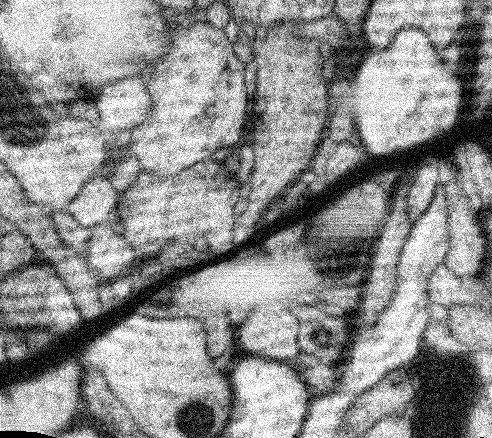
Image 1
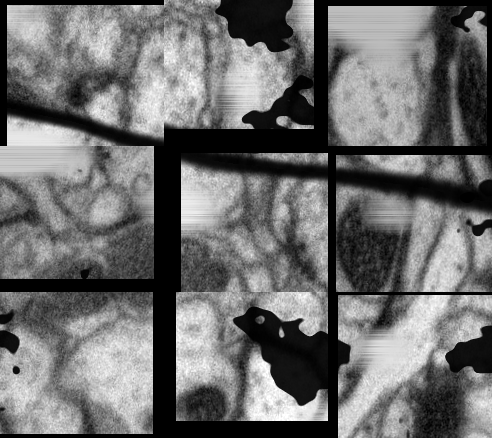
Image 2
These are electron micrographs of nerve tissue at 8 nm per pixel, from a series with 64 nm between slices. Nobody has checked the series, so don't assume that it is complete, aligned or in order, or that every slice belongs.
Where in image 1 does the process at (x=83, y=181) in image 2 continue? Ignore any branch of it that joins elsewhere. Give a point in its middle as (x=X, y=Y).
(x=97, y=201)

